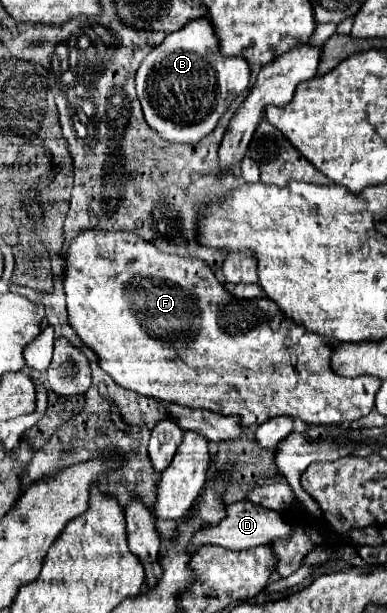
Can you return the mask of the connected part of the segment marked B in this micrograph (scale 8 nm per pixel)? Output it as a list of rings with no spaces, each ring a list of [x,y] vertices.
[[[194,19],[180,31],[166,35],[166,39],[150,51],[136,71],[136,91],[144,109],[146,123],[158,131],[166,141],[174,143],[196,143],[214,131],[220,117],[226,113],[230,103],[248,89],[250,69],[242,57],[224,57],[218,51],[216,35],[208,19]]]

